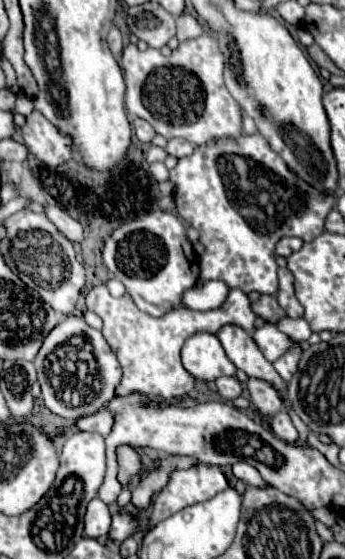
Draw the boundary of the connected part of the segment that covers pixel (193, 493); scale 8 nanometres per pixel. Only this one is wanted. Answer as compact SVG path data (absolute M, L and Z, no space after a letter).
M197 463L189 469L175 469L171 471L169 475L169 481L167 485L155 495L153 503L151 503L151 513L149 513L149 519L147 519L147 529L155 527L159 521L171 517L173 513L181 511L183 507L189 507L189 505L195 505L195 503L201 503L201 501L207 501L211 497L215 497L219 491L227 489L229 483L223 475L223 471L215 465L203 465L203 463Z

